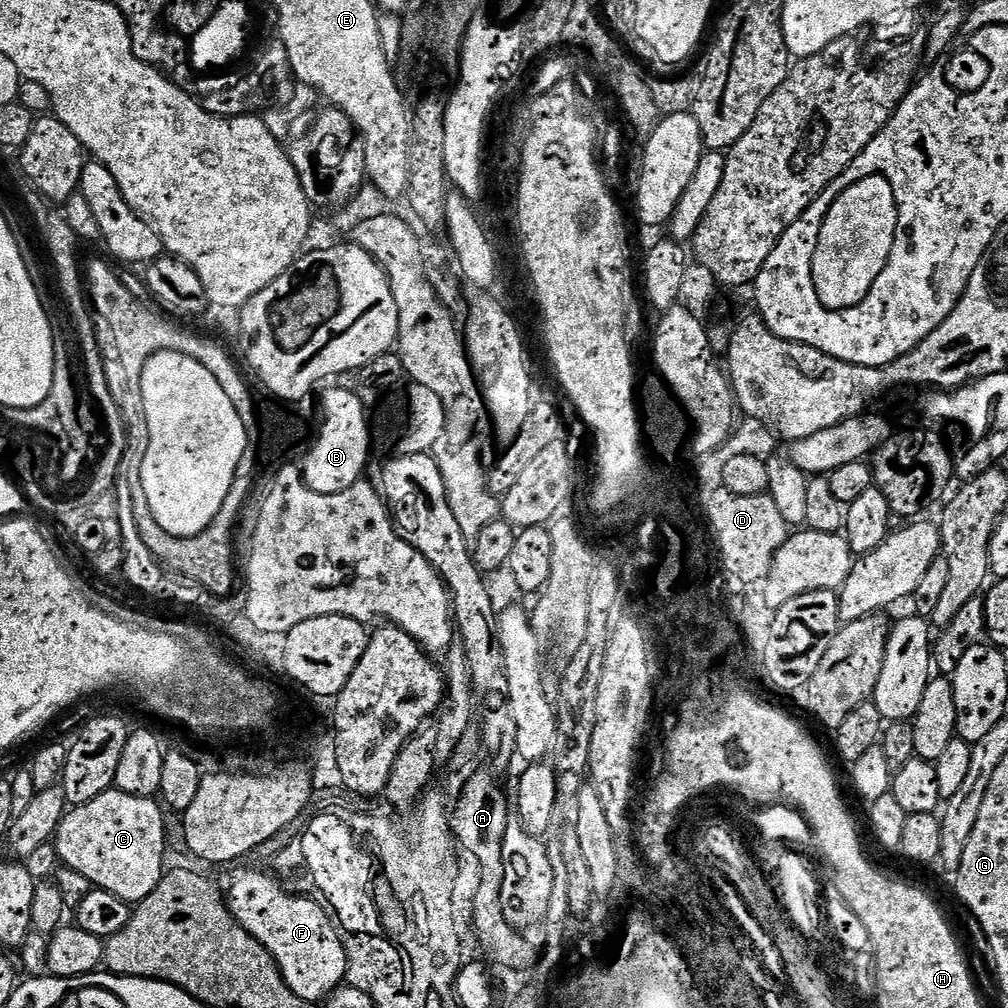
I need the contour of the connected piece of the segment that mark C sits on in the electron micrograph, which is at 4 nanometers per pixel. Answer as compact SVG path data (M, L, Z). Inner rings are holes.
M119 790L69 807L54 837L63 867L78 870L93 886L122 898L129 906L139 904L158 886L166 871L164 816L159 807L155 799Z

